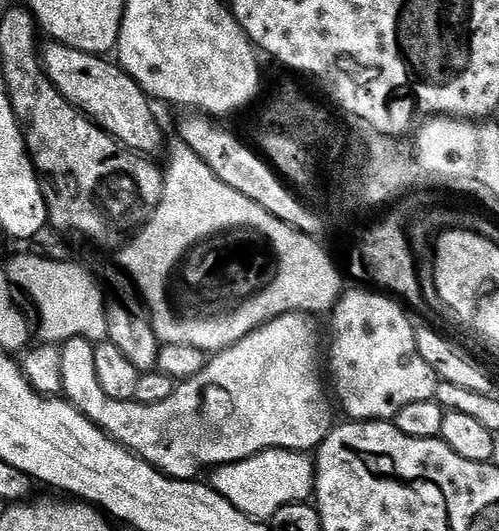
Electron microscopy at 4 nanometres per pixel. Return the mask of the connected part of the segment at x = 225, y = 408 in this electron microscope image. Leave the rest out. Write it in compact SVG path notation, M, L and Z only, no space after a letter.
M303 312L276 316L222 352L212 353L199 374L190 380L180 381L169 397L154 404L141 404L134 399L120 400L103 394L103 386L99 386L99 378L95 378L94 341L84 338L67 340L60 345L63 396L92 424L102 428L116 444L123 445L128 452L135 453L140 460L146 460L164 476L176 480L192 480L200 477L204 468L213 470L222 464L233 464L259 452L267 452L270 448L308 453L320 448L335 427L333 412L329 409L331 396L326 381L325 384L321 381L323 364L317 361L317 328L313 320L312 315Z

